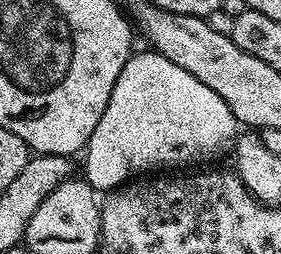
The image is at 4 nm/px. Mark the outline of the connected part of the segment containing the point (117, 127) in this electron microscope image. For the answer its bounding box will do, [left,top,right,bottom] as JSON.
[82,51,237,191]

